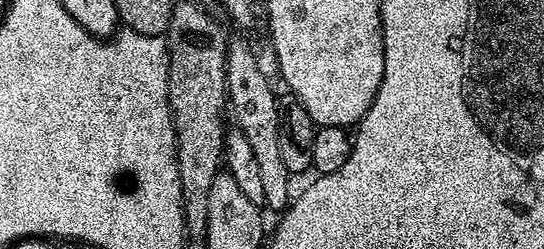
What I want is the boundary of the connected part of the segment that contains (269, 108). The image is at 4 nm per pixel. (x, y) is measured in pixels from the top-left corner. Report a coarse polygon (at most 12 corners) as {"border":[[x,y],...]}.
{"border":[[245,38],[225,47],[232,123],[251,144],[264,205],[284,211],[279,102]]}

